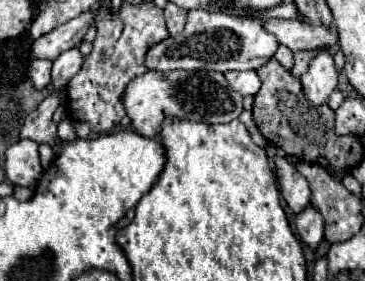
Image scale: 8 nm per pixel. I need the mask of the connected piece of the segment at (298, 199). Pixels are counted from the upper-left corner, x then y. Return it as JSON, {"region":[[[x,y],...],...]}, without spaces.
{"region":[[[276,156],[276,176],[278,176],[278,184],[280,184],[280,192],[286,200],[286,204],[290,206],[290,210],[294,214],[300,214],[302,210],[306,210],[310,206],[310,186],[306,182],[306,178],[302,178],[302,174],[298,174],[296,166],[282,158]]]}

